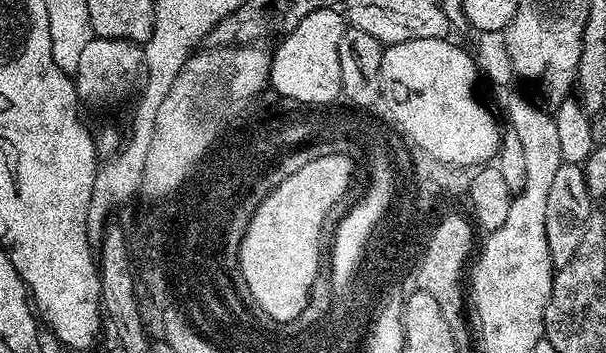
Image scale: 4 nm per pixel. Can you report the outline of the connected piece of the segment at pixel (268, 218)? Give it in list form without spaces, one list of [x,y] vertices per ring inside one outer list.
[[[321,157],[313,161],[313,165],[304,165],[295,174],[274,184],[257,204],[249,225],[241,234],[239,264],[247,287],[251,287],[251,295],[255,295],[256,302],[261,301],[263,308],[269,309],[270,315],[293,316],[294,311],[301,310],[303,291],[309,291],[311,274],[323,267],[323,238],[317,234],[317,229],[321,229],[321,217],[325,217],[325,209],[337,201],[337,193],[345,189],[345,181],[349,181],[349,160],[346,157]]]

